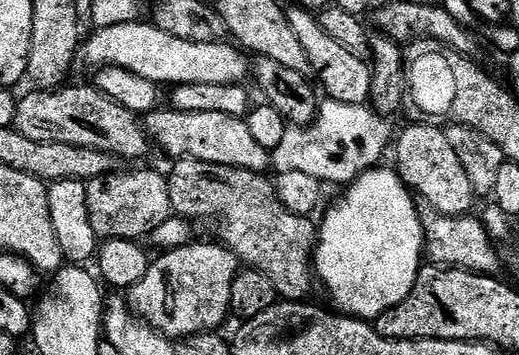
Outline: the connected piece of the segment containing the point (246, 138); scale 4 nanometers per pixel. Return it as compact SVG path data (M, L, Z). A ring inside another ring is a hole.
M160 108L146 115L147 137L171 157L196 158L209 164L221 164L229 168L245 168L249 172L264 173L271 166L268 147L257 144L249 132L249 124L243 118L225 116L225 112L181 112L174 108Z

